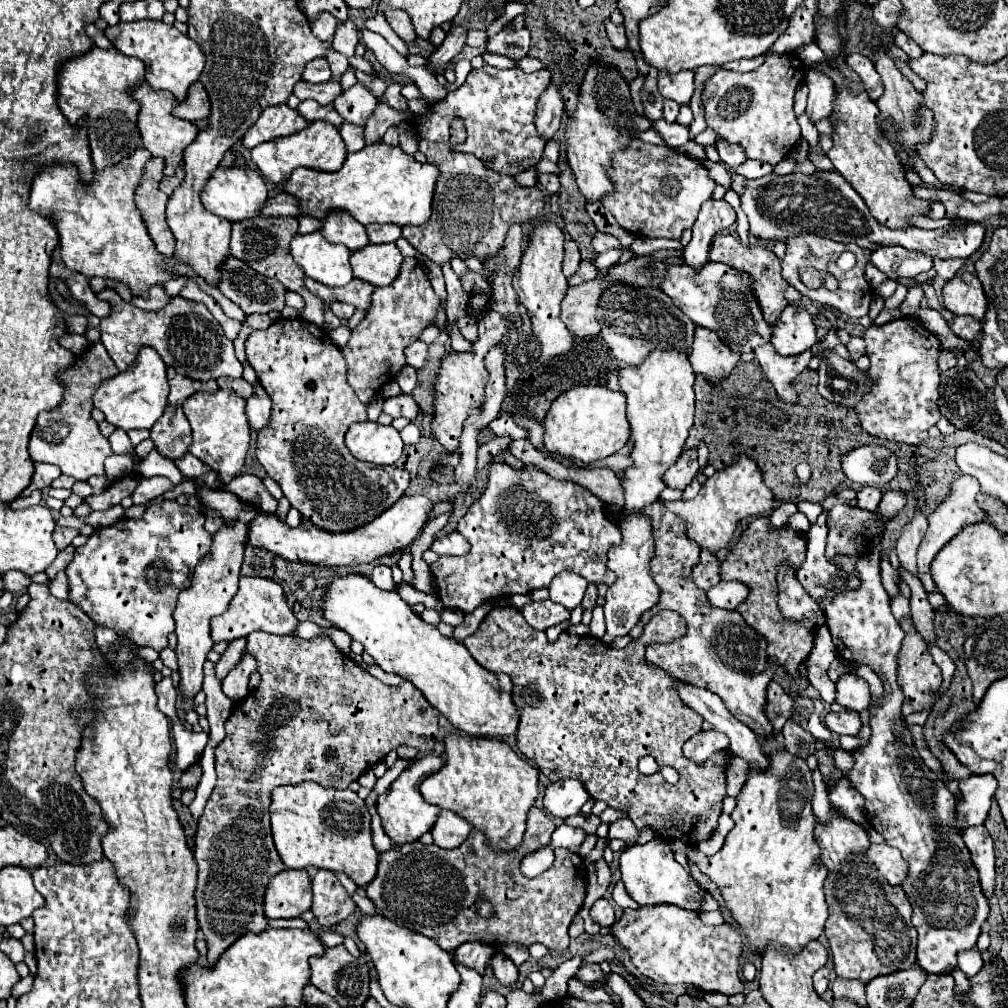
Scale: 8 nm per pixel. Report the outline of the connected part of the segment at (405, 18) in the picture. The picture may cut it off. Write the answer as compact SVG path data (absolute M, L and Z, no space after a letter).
M388 8L386 12L384 12L384 16L386 16L386 20L388 20L388 24L404 40L404 42L408 42L408 44L412 44L412 42L416 42L416 32L414 32L414 26L412 26L412 20L410 20L410 16L404 12L404 10L398 10L398 8Z

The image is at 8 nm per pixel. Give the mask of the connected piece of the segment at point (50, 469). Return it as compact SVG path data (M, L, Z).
M36 462L36 472L34 472L34 476L32 476L32 482L30 482L30 486L22 492L22 496L28 496L28 494L34 492L34 490L42 490L42 488L50 486L52 480L58 478L60 474L62 474L62 472L58 472L58 468L54 468L54 466L50 466L50 464Z

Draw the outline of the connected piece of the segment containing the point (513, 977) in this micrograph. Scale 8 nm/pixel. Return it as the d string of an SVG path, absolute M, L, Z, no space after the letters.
M498 952L494 958L492 958L492 968L494 968L494 974L496 978L500 980L500 984L512 988L516 982L518 982L518 968L514 966L514 962L504 956L502 952Z

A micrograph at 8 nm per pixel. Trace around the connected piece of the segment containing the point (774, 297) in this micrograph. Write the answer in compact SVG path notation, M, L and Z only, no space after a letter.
M718 234L712 242L712 250L710 250L710 260L714 262L724 262L730 264L732 268L750 272L750 276L754 276L754 284L758 284L758 288L754 288L754 292L758 292L758 302L762 304L762 312L766 316L768 324L774 324L774 320L780 316L780 312L788 306L788 300L784 298L784 290L788 288L786 280L780 274L780 258L762 246L744 246L742 242L738 242L734 236L724 236Z

